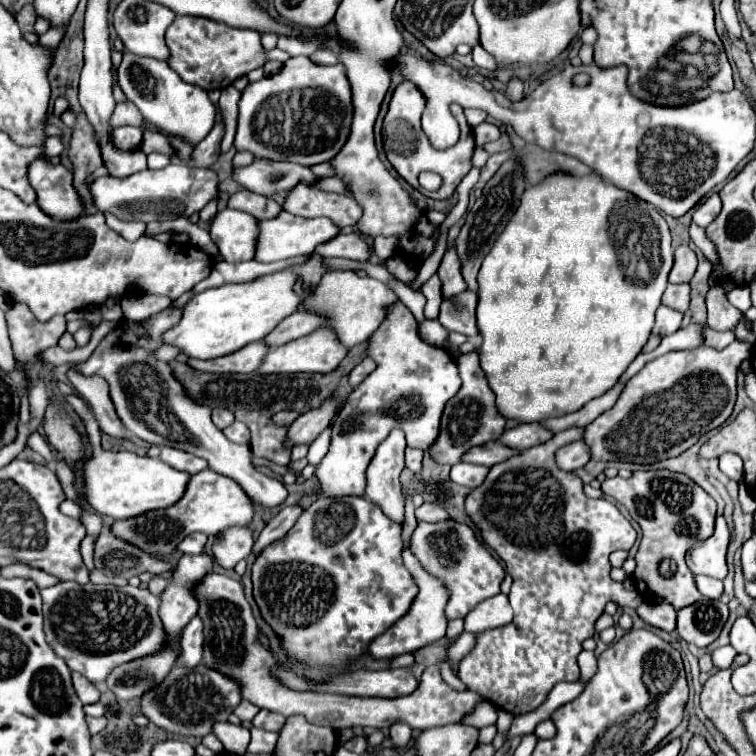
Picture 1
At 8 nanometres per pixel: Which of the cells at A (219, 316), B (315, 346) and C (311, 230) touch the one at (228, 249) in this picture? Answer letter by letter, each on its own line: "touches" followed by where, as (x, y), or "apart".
A: apart
B: apart
C: touches (256, 239)

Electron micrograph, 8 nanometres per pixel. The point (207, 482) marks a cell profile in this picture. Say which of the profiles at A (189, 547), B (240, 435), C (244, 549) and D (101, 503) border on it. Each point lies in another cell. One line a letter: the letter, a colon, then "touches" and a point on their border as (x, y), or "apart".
A: touches (191, 534)
B: apart
C: touches (232, 526)
D: touches (159, 508)

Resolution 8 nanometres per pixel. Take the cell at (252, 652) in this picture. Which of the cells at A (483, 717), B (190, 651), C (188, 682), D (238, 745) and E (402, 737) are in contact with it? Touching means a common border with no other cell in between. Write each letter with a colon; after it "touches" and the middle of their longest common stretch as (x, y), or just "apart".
A: touches (472, 709)
B: touches (203, 636)
C: touches (227, 677)
D: apart
E: touches (402, 722)

